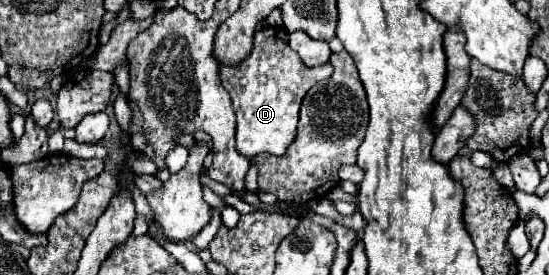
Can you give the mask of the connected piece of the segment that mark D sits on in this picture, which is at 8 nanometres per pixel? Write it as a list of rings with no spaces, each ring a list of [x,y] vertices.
[[[265,27],[255,31],[251,55],[239,67],[221,67],[221,83],[231,95],[237,117],[237,151],[249,159],[265,151],[283,155],[295,139],[299,107],[305,93],[331,73],[331,63],[305,67],[301,57],[287,45],[287,31],[283,27]]]

